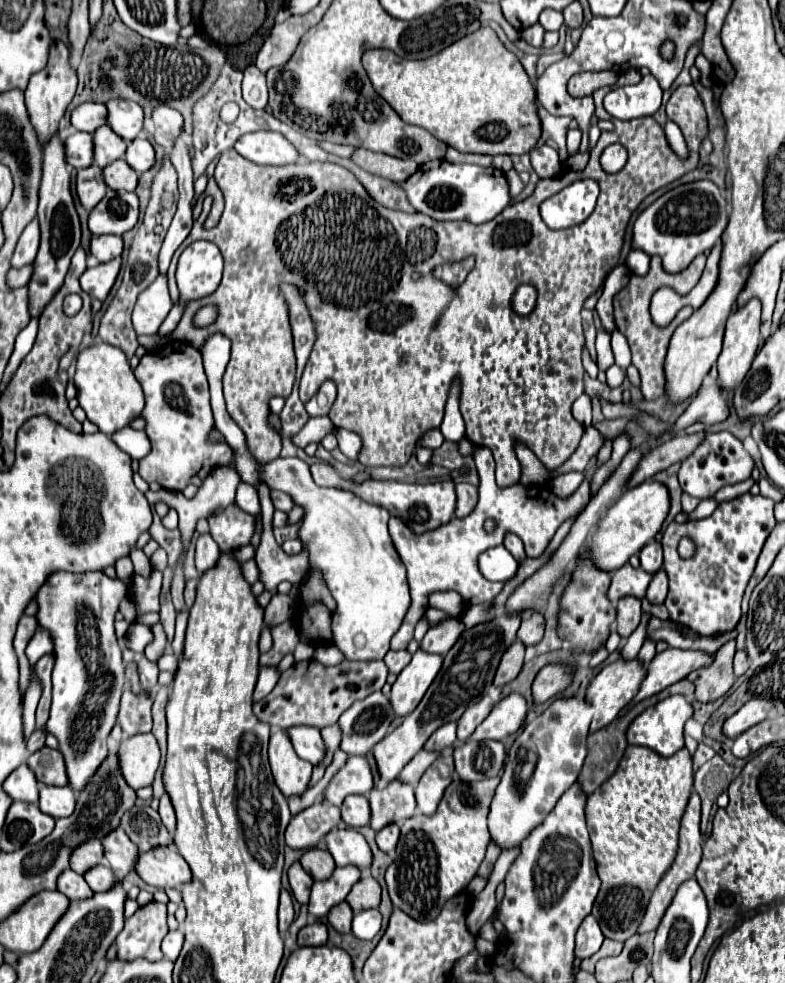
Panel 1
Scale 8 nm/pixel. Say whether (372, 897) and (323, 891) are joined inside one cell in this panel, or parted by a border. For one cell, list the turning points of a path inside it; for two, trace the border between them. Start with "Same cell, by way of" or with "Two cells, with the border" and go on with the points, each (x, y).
Two cells, with the border (346, 901), (347, 896), (351, 891), (351, 888), (353, 888), (353, 886), (360, 880), (360, 877), (362, 877), (363, 874)

